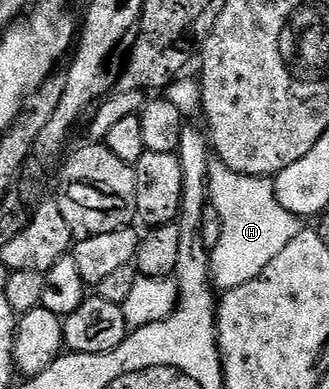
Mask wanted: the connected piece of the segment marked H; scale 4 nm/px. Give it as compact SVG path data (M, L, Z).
M219 162L209 163L208 199L222 226L218 246L210 252L210 275L220 290L258 278L302 230L301 217L282 210L275 183L262 176L243 176Z

